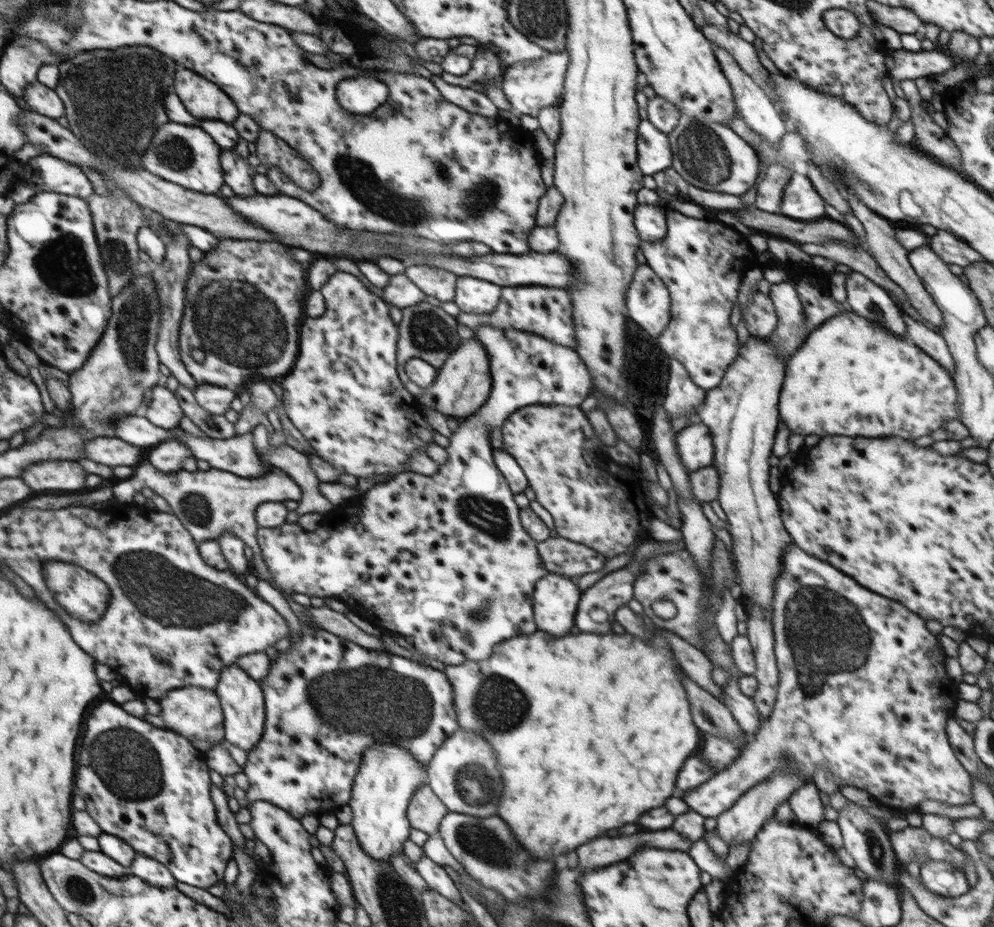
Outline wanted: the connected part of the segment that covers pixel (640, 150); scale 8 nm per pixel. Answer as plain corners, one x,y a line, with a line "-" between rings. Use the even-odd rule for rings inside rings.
642,119
638,127
637,139
637,163
644,176
653,176
656,172
662,172
672,166
672,152
668,136
660,132
648,120

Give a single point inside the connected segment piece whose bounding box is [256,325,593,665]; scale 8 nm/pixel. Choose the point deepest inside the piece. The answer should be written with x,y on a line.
449,565

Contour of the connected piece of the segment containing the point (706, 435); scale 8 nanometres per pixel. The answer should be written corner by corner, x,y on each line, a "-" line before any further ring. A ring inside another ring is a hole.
701,421
684,427
675,438
677,453
688,472
713,466
714,443
710,429

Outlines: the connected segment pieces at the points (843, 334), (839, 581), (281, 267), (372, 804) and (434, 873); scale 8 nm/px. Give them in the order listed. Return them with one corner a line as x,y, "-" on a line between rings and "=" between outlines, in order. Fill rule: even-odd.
848,309
840,314
829,318
818,328
812,330
802,346
797,348
790,360
785,363
785,377
782,390
779,394
779,413
783,423
788,427
791,434
816,434
824,437
836,434
836,436
863,436
864,438
882,438
884,436
898,436
900,438
915,439
920,436
930,435
934,430
943,428
943,424
950,419
959,420
959,410
957,407
957,388
955,380
950,373
939,363
934,361
930,355
918,348
904,336
897,336
886,330
884,326
879,326
877,322
868,322
859,314
=
791,542
788,547
786,547
786,551
784,551
784,555
782,555
782,570
780,570
780,575
774,579
774,597
772,600
772,608
773,608
773,635
775,638
775,657
777,660
777,667
779,670
779,684
778,684
778,692
776,696
776,700
773,706
773,711
771,715
762,722
757,730
756,734
751,737
751,740
746,744
740,756
733,761
730,766
727,766
725,769
718,771
713,777
710,777
705,783
702,783
697,788
689,790
688,792
682,793
682,799
685,800
685,803
691,808
692,811
701,814
703,817
708,818
717,818
720,816
725,810
728,810
737,800
740,798
747,790
750,790
752,786
754,786
758,782
762,782
763,780
768,780
777,770
781,770
783,766
785,766
785,758
791,758
793,762
795,762
795,766
801,770
801,776
807,780
808,783
813,782
813,776
816,772
816,769
819,766
823,766
828,772
832,773
832,776
838,782
838,784
843,784
843,786
854,786
854,788
860,788
860,790
866,790
868,794
871,794
876,802
884,807
891,808
892,810
898,811
916,811
918,806
924,800
937,800
938,802
943,802
948,806
964,806
965,804
973,803
973,780
972,775
960,764
958,758
956,758
955,752
951,744
949,743
949,736
946,732
946,725
949,719
949,716
955,716
954,710
957,702
959,701
958,696
958,684
955,683
954,680
946,673
945,669
945,660
946,654
941,642
937,638
936,635
929,633
928,628
926,628
925,621
922,618
918,617
918,614
914,614
914,612
910,612
910,610
906,609
903,604
900,604
898,601
892,600
891,598
882,597
880,594
875,594
873,591
867,590
864,586
860,586
858,582
855,582
849,575
843,574
841,570
834,569
832,565
829,563
823,562
822,560
812,557
806,552
802,551
802,549
798,548
797,545
794,545
=
220,240
218,246
203,253
202,260
195,260
191,265
188,284
185,286
185,309
179,328
178,350
187,371
198,385
208,383
243,392
255,379
269,381
281,379
289,372
298,358
298,338
300,338
298,328
301,328
305,314
304,302
310,293
306,280
309,265
304,264
306,266
304,268
300,262
292,258
292,247
282,246
278,242
-
200,346
204,352
210,352
206,354
202,363
198,363
190,356
192,350
200,349
=
378,740
364,751
348,804
353,810
351,826
356,838
374,860
391,863
390,856
403,852
411,830
407,806
415,790
426,783
427,778
426,765
419,764
409,750
396,742
387,740
384,744
=
422,857
417,863
414,863
418,873
438,894
445,896
450,902
459,907
465,904
456,884
446,872
442,865
436,864
428,857

